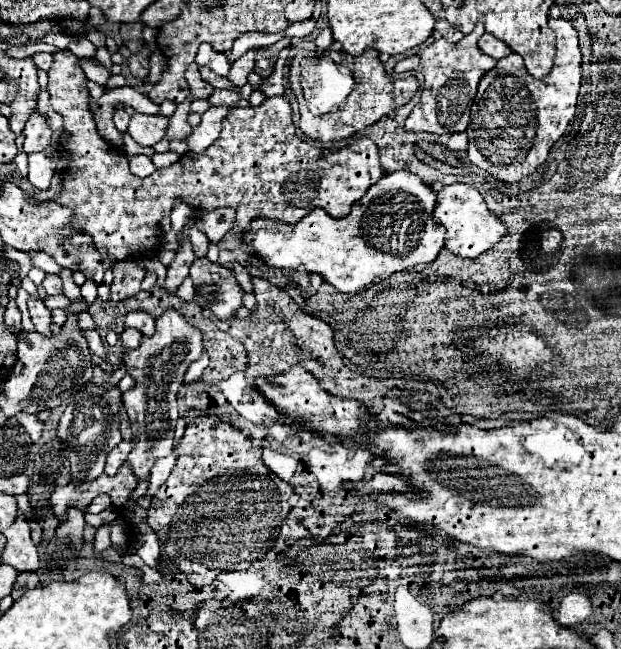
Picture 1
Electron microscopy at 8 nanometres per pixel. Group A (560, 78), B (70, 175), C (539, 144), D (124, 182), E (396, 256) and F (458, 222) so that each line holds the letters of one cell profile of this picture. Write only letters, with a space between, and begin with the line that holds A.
A C
B D
E
F

